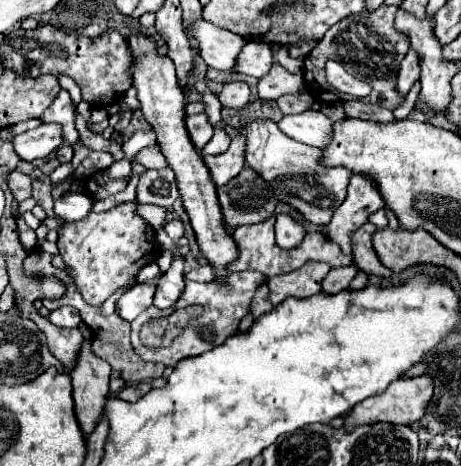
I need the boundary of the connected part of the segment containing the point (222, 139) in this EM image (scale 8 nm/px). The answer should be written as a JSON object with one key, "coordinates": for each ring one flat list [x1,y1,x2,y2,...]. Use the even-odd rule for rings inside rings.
{"coordinates":[[217,126,213,138,203,146,201,154,223,154,223,152,229,148,229,142,231,142,229,134,227,134,223,128]]}

